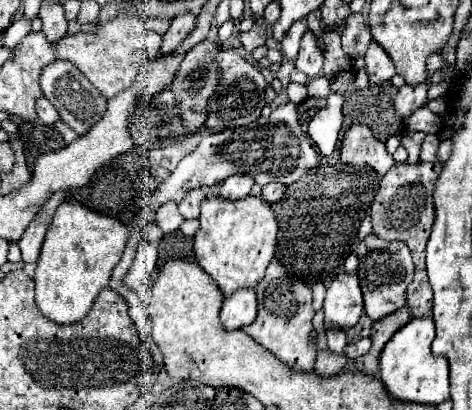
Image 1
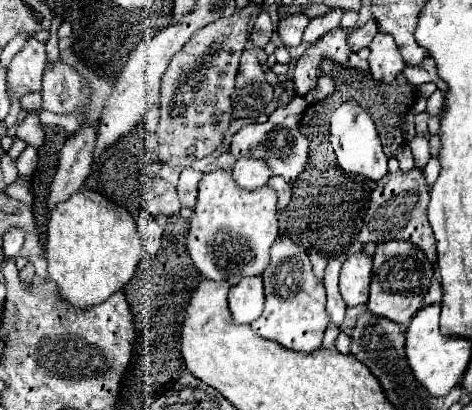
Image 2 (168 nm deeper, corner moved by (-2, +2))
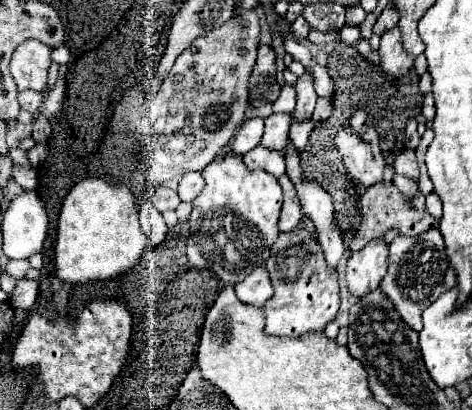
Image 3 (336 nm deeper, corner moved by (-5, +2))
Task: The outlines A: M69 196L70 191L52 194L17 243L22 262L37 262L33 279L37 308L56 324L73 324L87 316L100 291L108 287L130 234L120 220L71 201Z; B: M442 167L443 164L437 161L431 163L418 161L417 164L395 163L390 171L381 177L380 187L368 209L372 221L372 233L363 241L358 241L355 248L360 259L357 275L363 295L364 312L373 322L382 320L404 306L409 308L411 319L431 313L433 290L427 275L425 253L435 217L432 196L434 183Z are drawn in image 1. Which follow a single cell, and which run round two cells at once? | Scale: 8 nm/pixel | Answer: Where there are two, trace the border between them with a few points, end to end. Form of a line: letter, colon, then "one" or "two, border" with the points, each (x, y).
A: two, border (68, 199), (55, 210), (51, 222), (45, 231), (37, 261)
B: two, border (372, 233), (386, 240), (400, 240), (410, 252), (414, 273), (406, 289), (406, 305)

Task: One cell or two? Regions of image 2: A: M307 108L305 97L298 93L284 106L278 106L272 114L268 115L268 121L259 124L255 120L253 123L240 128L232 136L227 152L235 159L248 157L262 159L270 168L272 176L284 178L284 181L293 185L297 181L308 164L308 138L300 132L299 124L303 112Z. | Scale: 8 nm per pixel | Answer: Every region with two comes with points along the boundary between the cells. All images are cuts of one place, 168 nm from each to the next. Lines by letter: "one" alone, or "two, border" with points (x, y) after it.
A: one

